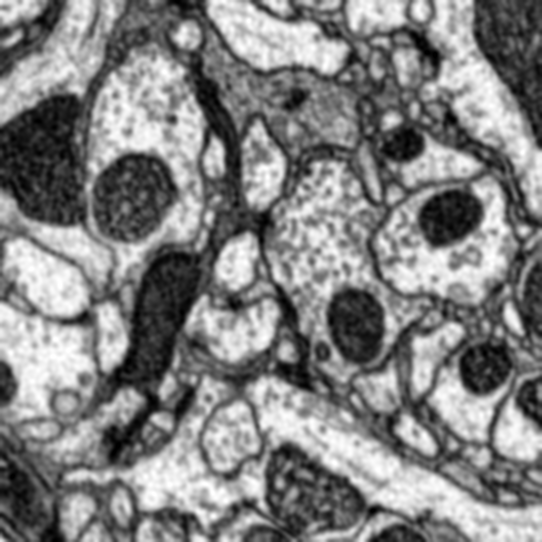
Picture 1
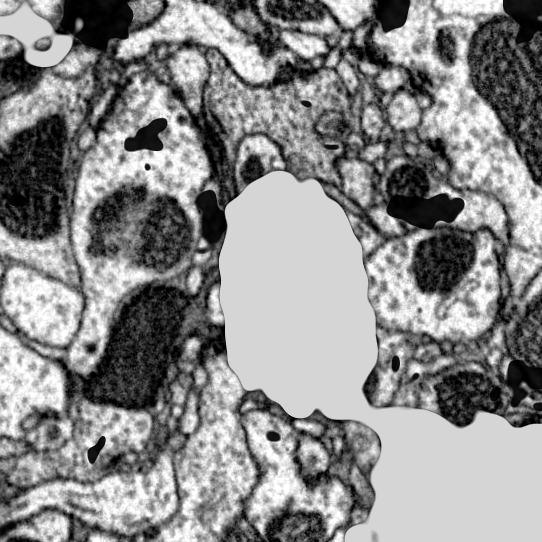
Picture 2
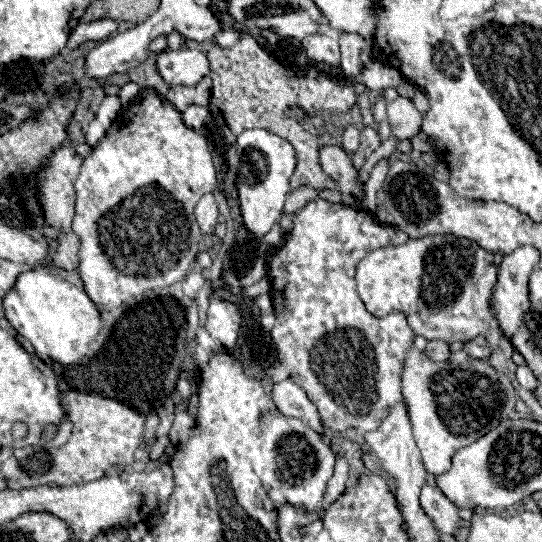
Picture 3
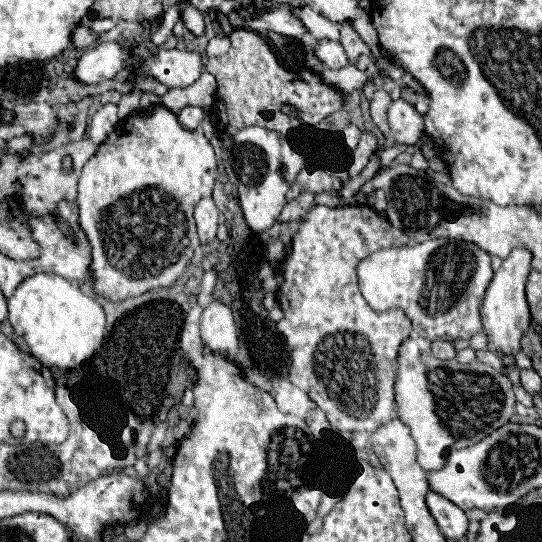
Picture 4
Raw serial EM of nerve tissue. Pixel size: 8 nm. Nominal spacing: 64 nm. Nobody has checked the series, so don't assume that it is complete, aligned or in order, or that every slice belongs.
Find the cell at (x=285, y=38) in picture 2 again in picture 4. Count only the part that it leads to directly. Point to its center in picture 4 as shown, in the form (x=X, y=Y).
(x=330, y=52)

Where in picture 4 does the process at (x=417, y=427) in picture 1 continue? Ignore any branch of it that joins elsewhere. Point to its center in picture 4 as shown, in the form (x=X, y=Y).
(x=453, y=522)

